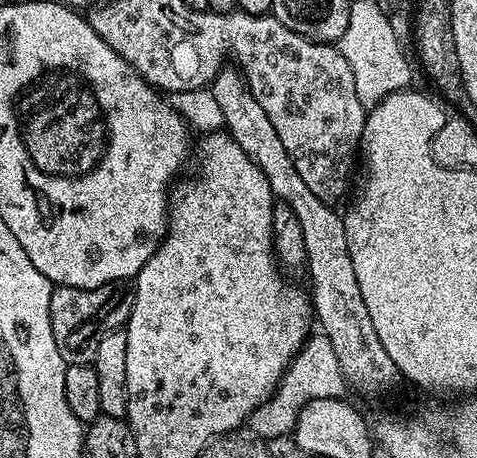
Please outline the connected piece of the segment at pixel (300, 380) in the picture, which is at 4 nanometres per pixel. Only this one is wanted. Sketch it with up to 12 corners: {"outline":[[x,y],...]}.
{"outline":[[315,333],[249,420],[264,441],[290,436],[314,399],[340,398],[343,371]]}

